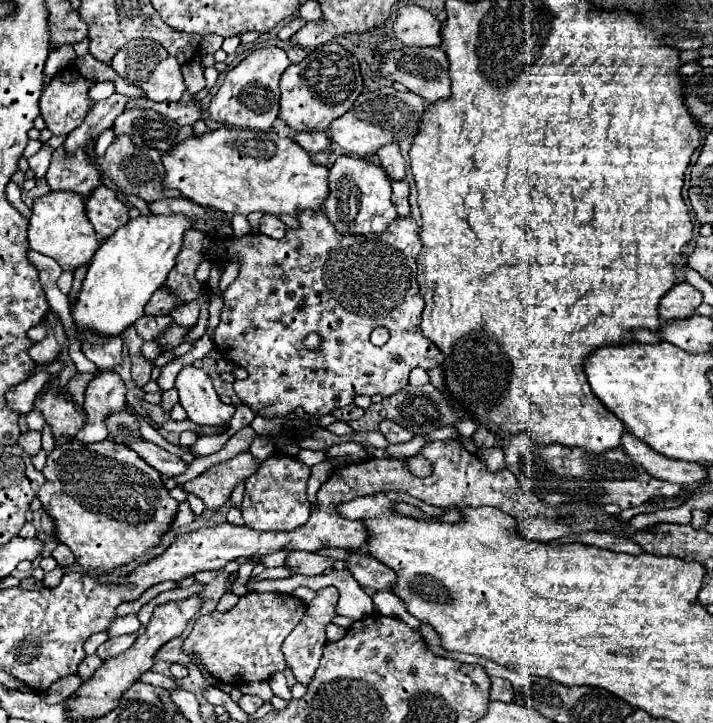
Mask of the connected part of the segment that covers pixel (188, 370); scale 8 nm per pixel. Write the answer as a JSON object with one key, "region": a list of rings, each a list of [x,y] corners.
{"region":[[[183,366],[177,374],[175,388],[179,392],[179,404],[185,408],[189,420],[195,424],[221,426],[223,422],[229,422],[237,410],[235,404],[225,406],[219,400],[211,378],[203,368]]]}

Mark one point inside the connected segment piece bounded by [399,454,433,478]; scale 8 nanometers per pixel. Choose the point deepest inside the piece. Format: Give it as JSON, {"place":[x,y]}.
{"place":[419,467]}

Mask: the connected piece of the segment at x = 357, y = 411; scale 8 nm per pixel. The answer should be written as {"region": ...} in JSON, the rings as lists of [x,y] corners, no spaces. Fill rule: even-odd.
{"region":[[[352,403],[344,408],[333,410],[331,415],[338,420],[349,422],[360,419],[360,416],[363,415],[363,411],[360,407],[357,407],[354,403]]]}

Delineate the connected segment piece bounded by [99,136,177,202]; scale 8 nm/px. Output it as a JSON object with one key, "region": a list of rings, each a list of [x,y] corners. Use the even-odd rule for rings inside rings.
{"region":[[[117,136],[107,148],[105,156],[99,160],[99,166],[119,190],[123,190],[125,194],[135,194],[145,202],[155,202],[165,196],[177,196],[177,192],[167,190],[161,184],[163,180],[161,176],[165,176],[165,168],[161,164],[161,152],[145,146],[135,146],[129,136]]]}

